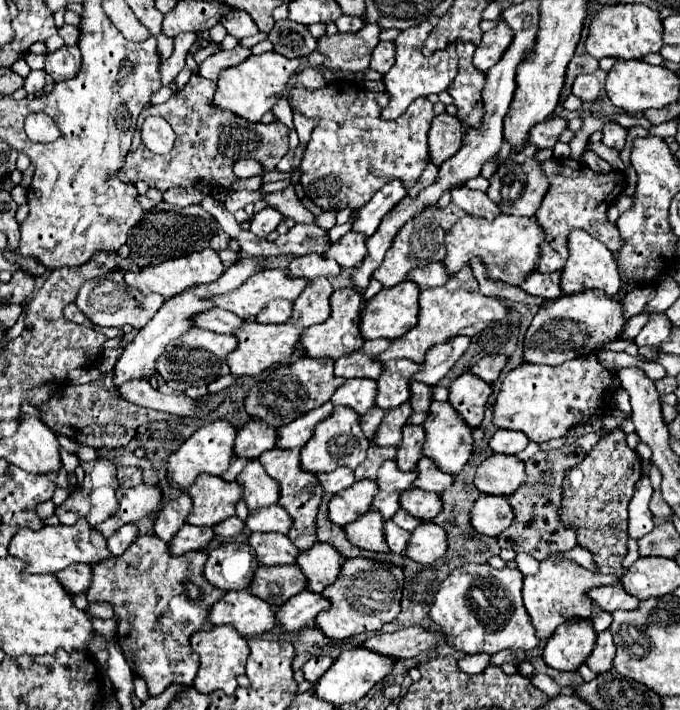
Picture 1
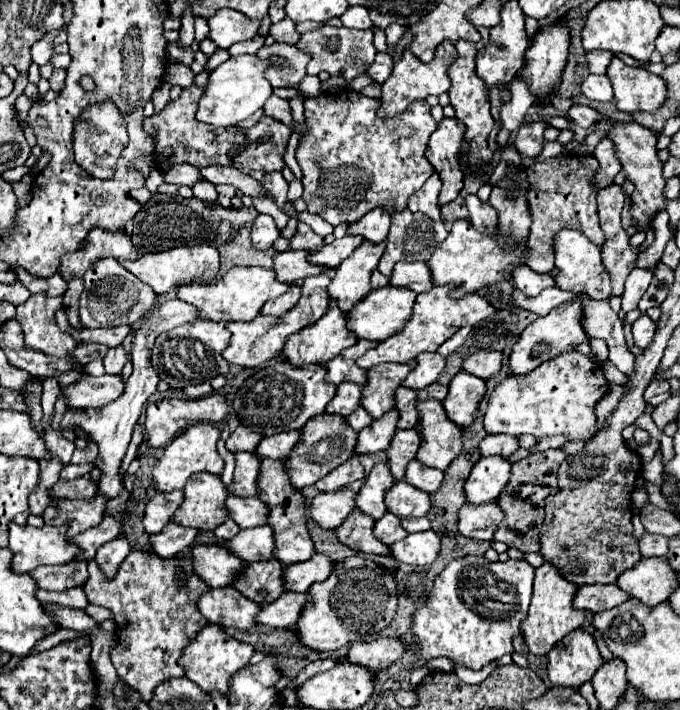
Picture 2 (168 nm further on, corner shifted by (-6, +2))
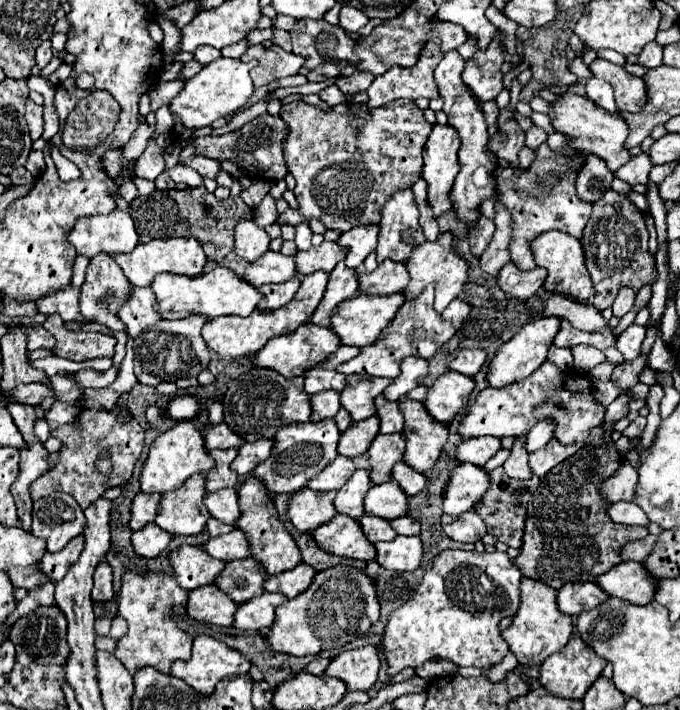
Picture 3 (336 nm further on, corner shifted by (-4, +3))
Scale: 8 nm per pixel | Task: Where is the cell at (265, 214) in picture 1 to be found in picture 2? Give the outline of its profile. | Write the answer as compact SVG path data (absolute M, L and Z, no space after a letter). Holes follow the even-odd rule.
M259 215L253 221L251 243L253 243L255 249L267 251L269 247L273 247L273 243L275 243L277 237L279 237L279 229L275 227L275 221L269 215Z

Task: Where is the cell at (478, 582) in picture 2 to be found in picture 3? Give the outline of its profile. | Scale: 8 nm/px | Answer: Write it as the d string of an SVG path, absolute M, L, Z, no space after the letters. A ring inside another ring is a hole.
M445 550L441 552L433 568L425 572L419 582L419 588L411 600L397 608L387 622L383 636L383 652L389 662L389 674L397 674L403 668L423 666L427 660L443 658L451 660L457 666L475 666L483 668L497 664L507 654L509 646L501 638L499 622L507 616L515 616L521 602L521 572L505 552L465 552L465 550Z

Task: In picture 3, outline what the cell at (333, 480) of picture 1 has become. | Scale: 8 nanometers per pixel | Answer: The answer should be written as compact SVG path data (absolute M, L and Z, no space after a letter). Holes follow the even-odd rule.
M337 456L319 476L315 476L315 480L311 480L311 484L307 484L311 490L339 490L343 488L343 484L347 484L347 480L351 478L351 474L355 472L355 464L351 458L347 456Z

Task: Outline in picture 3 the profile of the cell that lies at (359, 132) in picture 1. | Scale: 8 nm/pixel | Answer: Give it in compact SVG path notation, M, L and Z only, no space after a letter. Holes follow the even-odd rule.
M303 100L291 102L281 108L281 118L289 126L289 136L283 142L287 170L297 180L295 196L299 202L297 210L287 210L279 216L279 224L299 224L309 222L311 218L321 220L327 228L347 232L361 224L379 224L383 204L399 190L407 190L421 178L423 170L423 146L431 134L431 124L425 120L423 110L417 108L413 100L395 100L395 108L383 106L369 110L367 104L351 104L343 102L333 106L331 110L321 110L317 106L309 106Z

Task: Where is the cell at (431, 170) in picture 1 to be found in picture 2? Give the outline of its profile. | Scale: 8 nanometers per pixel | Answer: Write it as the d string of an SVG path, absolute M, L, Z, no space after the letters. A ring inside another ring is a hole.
M433 173L433 175L425 181L425 185L411 195L411 199L409 199L409 209L411 209L413 213L419 211L419 213L427 215L429 219L439 221L439 205L437 205L437 195L439 195L439 191L441 191L441 179L439 179L437 173Z

